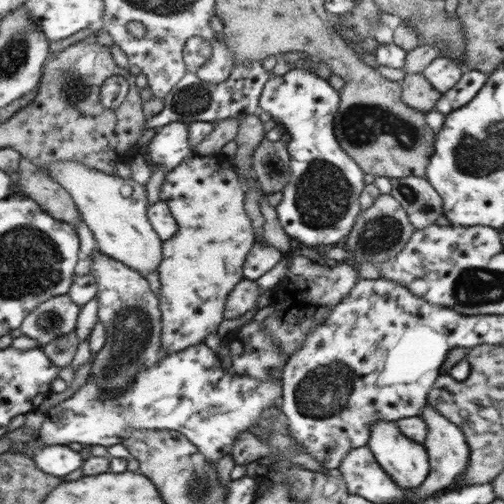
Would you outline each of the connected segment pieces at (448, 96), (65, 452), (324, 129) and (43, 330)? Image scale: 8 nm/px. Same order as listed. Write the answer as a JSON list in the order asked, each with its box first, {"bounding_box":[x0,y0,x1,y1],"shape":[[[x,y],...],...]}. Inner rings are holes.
[{"bounding_box":[435,70,487,115],"shape":[[[465,70],[460,80],[436,101],[435,110],[448,115],[470,102],[484,86],[487,74],[479,70]]]},{"bounding_box":[33,445,82,477],"shape":[[[68,445],[45,446],[33,456],[34,462],[46,473],[63,477],[81,468],[82,456]]]},{"bounding_box":[259,68,365,247],"shape":[[[290,68],[282,76],[272,75],[266,82],[259,98],[259,111],[269,112],[275,124],[278,124],[291,139],[287,142],[290,155],[291,176],[282,190],[282,201],[275,210],[280,220],[281,230],[290,238],[311,247],[333,245],[348,236],[354,227],[354,222],[360,213],[359,197],[365,187],[365,173],[358,167],[345,150],[338,145],[334,134],[334,117],[338,112],[340,93],[328,80],[316,75],[313,71]]]},{"bounding_box":[20,294,81,346],"shape":[[[67,294],[43,302],[20,326],[22,335],[37,340],[41,346],[76,328],[81,308]]]}]

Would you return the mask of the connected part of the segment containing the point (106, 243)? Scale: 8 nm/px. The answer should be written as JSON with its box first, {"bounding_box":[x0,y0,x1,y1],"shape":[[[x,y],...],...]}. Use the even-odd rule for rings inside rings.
{"bounding_box":[41,161,164,276],"shape":[[[72,161],[54,162],[48,170],[41,170],[60,183],[72,196],[100,252],[133,267],[144,276],[157,272],[164,260],[164,242],[149,221],[146,185]]]}

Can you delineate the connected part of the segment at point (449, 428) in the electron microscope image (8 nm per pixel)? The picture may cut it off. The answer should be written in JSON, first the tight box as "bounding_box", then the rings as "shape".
{"bounding_box":[413,402,470,500],"shape":[[[429,402],[418,415],[422,417],[422,421],[426,421],[426,429],[428,429],[428,436],[426,436],[423,446],[428,453],[430,465],[430,472],[426,480],[415,489],[413,495],[414,498],[419,500],[425,499],[442,488],[447,488],[450,484],[454,484],[464,474],[464,470],[468,468],[468,462],[470,462],[470,448],[466,443],[462,429],[450,422],[446,416],[442,416]]]}

